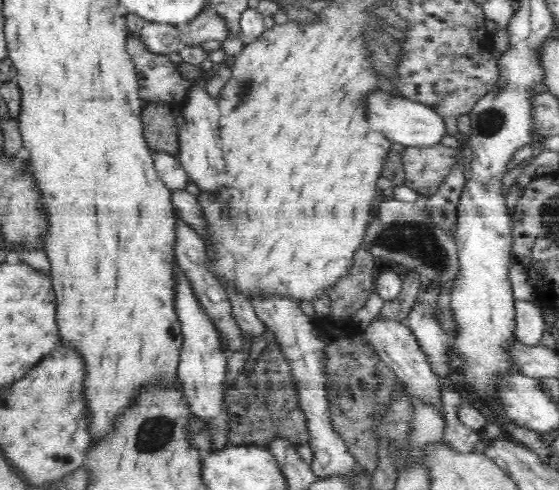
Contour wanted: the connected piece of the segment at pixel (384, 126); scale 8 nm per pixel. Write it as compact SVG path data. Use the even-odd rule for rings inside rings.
M380 91L380 95L372 95L372 99L368 99L368 105L370 128L384 134L395 143L396 147L438 146L441 145L442 137L447 135L447 124L444 123L443 116L435 108L428 107L416 100Z

